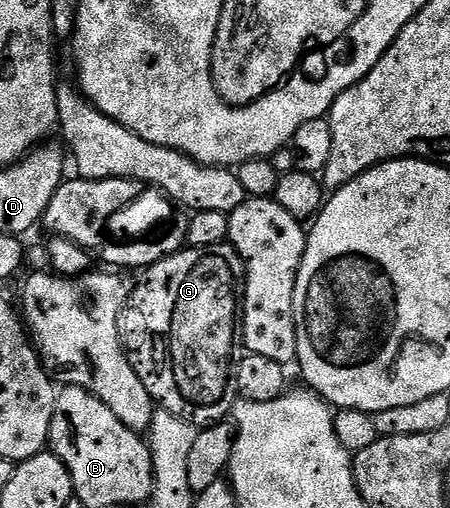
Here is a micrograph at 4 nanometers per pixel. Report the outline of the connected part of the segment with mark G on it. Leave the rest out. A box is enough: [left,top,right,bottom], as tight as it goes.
[118,243,246,427]

